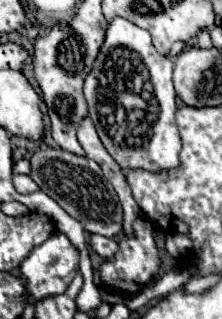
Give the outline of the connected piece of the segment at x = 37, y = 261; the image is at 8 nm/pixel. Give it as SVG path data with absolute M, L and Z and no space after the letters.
M56 231L50 239L46 239L42 245L30 251L30 255L20 263L18 269L20 269L20 279L24 281L26 303L38 303L42 299L60 295L68 289L74 273L78 271L78 251L72 247L72 243L64 233Z

